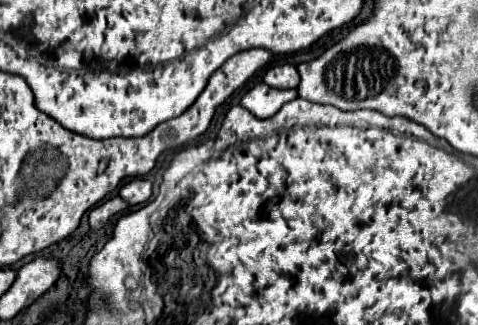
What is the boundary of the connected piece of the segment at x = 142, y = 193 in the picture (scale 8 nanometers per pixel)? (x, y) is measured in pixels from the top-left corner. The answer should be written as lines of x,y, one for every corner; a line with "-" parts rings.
132,179
124,187
120,187
120,197
130,205
140,205
148,201
152,195
152,183
148,179

